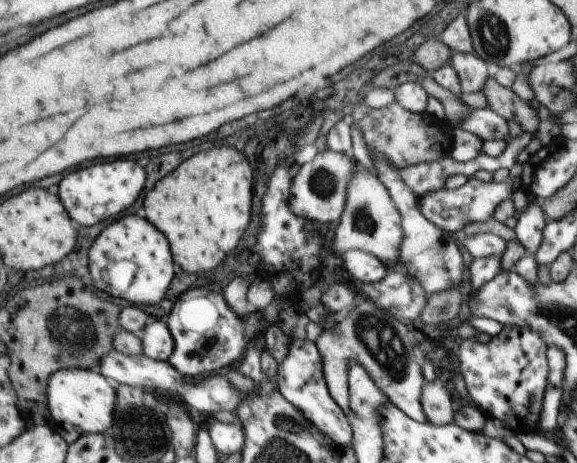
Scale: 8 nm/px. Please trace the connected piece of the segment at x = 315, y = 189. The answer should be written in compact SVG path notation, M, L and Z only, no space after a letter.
M324 150L318 152L312 160L295 167L291 180L290 209L296 216L304 217L313 223L328 224L342 218L346 206L347 183L355 171L356 162L346 154Z

